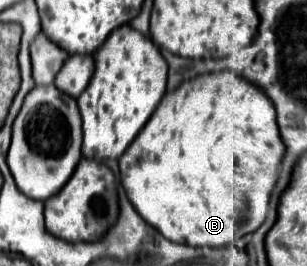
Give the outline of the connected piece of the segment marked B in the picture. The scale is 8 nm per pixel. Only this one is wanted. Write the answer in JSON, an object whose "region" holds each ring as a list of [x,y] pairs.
{"region":[[[229,71],[207,73],[207,75],[199,75],[191,81],[181,83],[181,87],[177,87],[175,91],[165,95],[165,101],[161,101],[161,105],[157,107],[157,113],[149,119],[149,125],[145,125],[145,129],[141,129],[141,137],[137,137],[137,141],[133,141],[133,145],[129,145],[129,153],[125,153],[125,157],[121,157],[121,161],[119,161],[121,185],[129,197],[131,205],[151,227],[161,231],[165,239],[169,239],[173,243],[181,243],[181,245],[221,249],[221,247],[231,245],[235,239],[257,231],[267,221],[271,191],[277,185],[281,161],[285,155],[285,143],[281,141],[279,127],[277,127],[275,119],[277,119],[277,115],[275,115],[275,109],[273,109],[273,103],[269,101],[269,97],[261,89],[251,85],[249,81],[245,81]]]}

